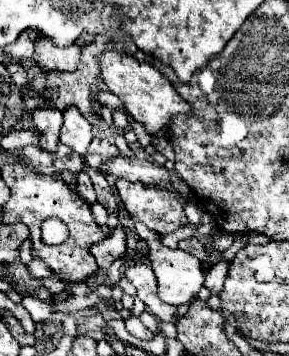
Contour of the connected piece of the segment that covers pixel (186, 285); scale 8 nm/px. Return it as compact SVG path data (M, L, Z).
M136 223L136 233L148 245L148 259L152 263L152 269L154 269L156 277L158 277L158 297L164 299L164 303L176 305L176 307L180 307L180 305L190 303L192 299L196 299L200 287L204 285L202 263L194 255L190 255L190 253L186 253L182 249L168 249L168 247L164 247L160 243L160 235L154 233L152 229L148 229L146 225Z

